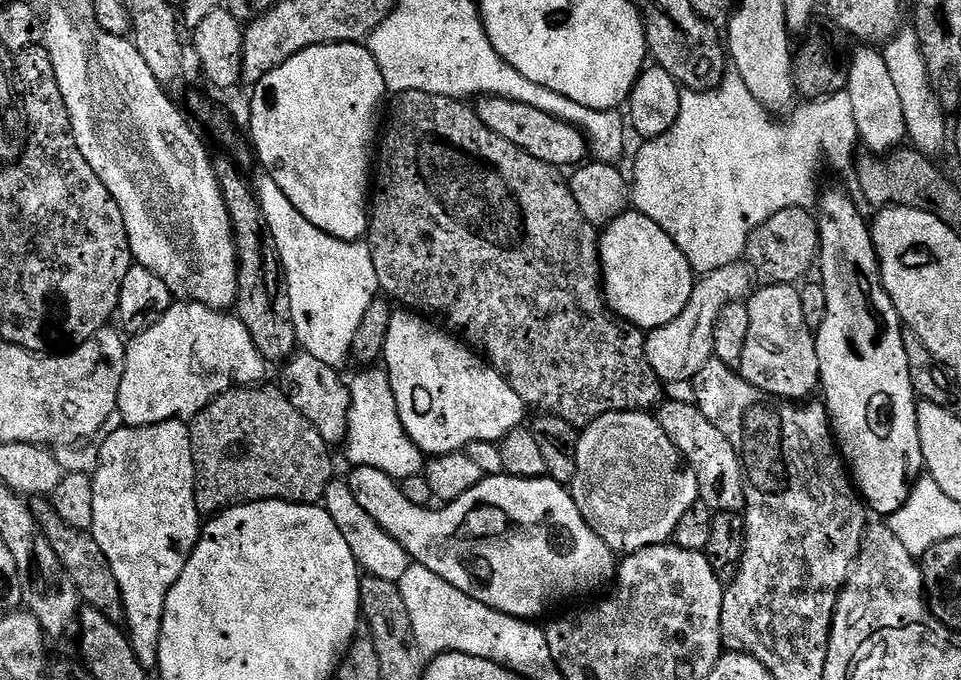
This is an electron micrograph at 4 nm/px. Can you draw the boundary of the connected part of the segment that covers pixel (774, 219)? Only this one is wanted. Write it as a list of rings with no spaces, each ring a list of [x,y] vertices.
[[[787,208],[762,222],[750,234],[744,248],[743,259],[751,275],[761,285],[790,284],[803,281],[808,271],[813,271],[820,250],[820,225],[817,217],[806,208]]]

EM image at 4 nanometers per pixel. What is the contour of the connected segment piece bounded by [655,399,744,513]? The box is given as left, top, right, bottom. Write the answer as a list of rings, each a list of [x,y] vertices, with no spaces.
[[[667,400],[659,405],[655,413],[656,421],[662,426],[662,430],[666,430],[666,438],[674,442],[674,446],[698,478],[702,503],[712,509],[713,513],[743,513],[744,467],[740,465],[738,454],[734,446],[730,446],[726,434],[722,434],[722,430],[718,430],[718,426],[714,426],[710,418],[706,418],[706,414],[702,414],[702,410],[697,408],[695,403]]]

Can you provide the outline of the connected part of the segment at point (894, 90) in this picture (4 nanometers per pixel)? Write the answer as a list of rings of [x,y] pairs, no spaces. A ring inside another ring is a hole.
[[[860,46],[852,56],[852,65],[847,65],[847,93],[850,106],[854,106],[854,122],[859,143],[865,144],[867,151],[872,154],[888,154],[899,149],[908,136],[906,118],[902,110],[902,98],[898,98],[898,86],[894,86],[894,78],[890,78],[890,66],[886,66],[883,51],[872,46]]]

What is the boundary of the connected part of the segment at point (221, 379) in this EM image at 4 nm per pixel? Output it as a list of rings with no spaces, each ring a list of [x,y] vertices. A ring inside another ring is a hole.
[[[191,302],[173,303],[172,309],[145,332],[137,332],[127,341],[125,373],[118,390],[117,409],[130,428],[145,428],[167,420],[195,418],[216,396],[237,386],[256,386],[266,369],[249,330],[236,314]]]

